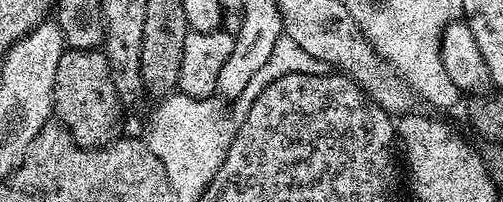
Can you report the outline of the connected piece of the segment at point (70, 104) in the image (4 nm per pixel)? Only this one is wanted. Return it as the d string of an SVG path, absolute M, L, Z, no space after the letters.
M65 49L56 68L56 82L53 84L53 115L72 134L74 143L79 148L107 148L123 135L122 111L124 105L116 94L116 86L112 83L111 66L106 55L99 49L80 51L78 49Z

